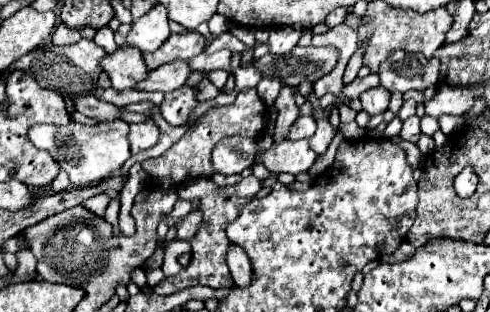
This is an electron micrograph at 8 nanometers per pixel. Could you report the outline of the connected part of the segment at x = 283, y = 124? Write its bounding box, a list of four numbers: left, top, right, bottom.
[274,85,298,141]

